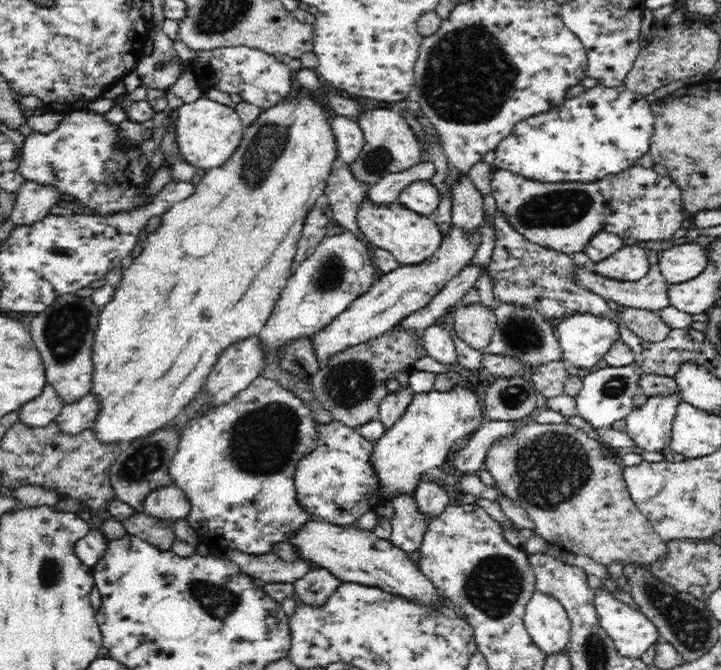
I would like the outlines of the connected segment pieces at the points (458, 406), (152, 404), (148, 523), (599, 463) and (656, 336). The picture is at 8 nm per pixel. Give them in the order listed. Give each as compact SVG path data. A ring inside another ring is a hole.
M462 384L455 386L448 392L430 391L417 393L409 404L406 412L375 441L371 451L372 471L378 478L378 497L383 501L392 501L395 497L404 497L410 494L414 497L414 491L423 477L429 472L442 465L446 460L450 447L464 440L466 436L474 432L482 422L483 408L480 406L480 398L475 391Z
M306 96L298 100L283 98L266 109L264 114L260 114L250 127L244 129L240 146L222 166L208 169L188 198L175 202L170 210L161 215L160 226L141 241L140 256L136 256L132 264L123 270L122 279L116 285L111 301L100 308L92 349L94 367L92 393L100 401L100 414L92 429L102 441L117 441L124 446L132 439L142 438L143 435L151 434L152 431L172 423L176 415L202 392L203 384L214 368L218 356L226 350L226 346L248 335L260 336L261 330L272 314L272 309L276 306L276 301L280 298L282 288L288 284L306 215L314 205L318 205L324 199L325 188L333 169L332 163L336 158L337 141L333 126L328 126L326 108L316 98L306 98Z
M139 512L123 522L127 534L137 536L163 551L170 551L172 543L176 541L175 532L164 521L147 516Z
M537 421L516 427L510 435L502 435L491 443L490 448L487 450L484 465L490 475L494 477L494 481L496 482L494 486L496 486L496 490L500 495L514 502L514 505L518 505L526 510L528 517L530 517L532 523L534 523L534 527L536 527L536 534L548 543L557 544L567 552L589 556L592 560L598 562L598 564L604 564L605 566L614 562L614 560L617 560L622 564L627 562L632 563L635 566L650 565L653 564L654 561L663 560L665 554L668 553L666 542L664 542L664 540L662 540L662 538L660 538L654 531L651 523L646 519L645 514L642 514L632 501L629 491L626 489L625 478L622 477L623 465L616 464L615 457L609 453L608 448L602 445L598 440L588 437L582 429L576 429L567 422L558 424L540 424Z
M624 307L619 312L626 328L636 336L648 342L664 340L672 330L662 319L658 312L651 310Z

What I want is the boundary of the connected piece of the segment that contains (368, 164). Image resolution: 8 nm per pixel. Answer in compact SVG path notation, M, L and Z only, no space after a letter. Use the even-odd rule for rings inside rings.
M392 108L371 109L357 118L356 122L362 129L365 143L359 151L358 158L348 166L348 169L355 174L355 178L366 182L368 186L378 182L385 174L402 173L423 161L423 146L419 144L418 137L411 132L411 127L404 121L400 112Z

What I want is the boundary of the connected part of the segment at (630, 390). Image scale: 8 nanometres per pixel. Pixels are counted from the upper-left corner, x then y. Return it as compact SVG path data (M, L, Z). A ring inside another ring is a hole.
M635 363L629 364L623 367L606 367L596 371L591 371L583 378L582 390L575 396L577 404L578 416L581 416L584 420L589 422L592 429L603 429L604 427L621 427L627 414L630 414L631 410L635 408L632 404L634 396L640 393L638 388L638 380L640 380L641 372Z

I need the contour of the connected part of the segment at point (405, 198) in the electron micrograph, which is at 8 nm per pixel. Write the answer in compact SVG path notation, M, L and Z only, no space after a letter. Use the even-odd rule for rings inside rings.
M416 181L399 194L398 204L415 213L429 216L439 205L440 193L432 181Z

